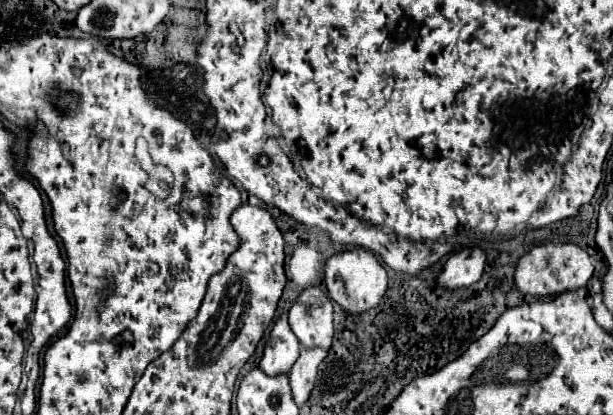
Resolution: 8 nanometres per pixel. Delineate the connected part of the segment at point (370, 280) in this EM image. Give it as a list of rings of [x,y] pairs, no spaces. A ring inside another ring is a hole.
[[[364,248],[344,250],[344,252],[328,258],[328,262],[324,266],[324,280],[326,280],[330,298],[334,302],[338,302],[350,314],[362,314],[374,306],[378,306],[386,292],[386,284],[388,284],[386,270],[380,266],[380,262],[374,258],[374,254]]]

